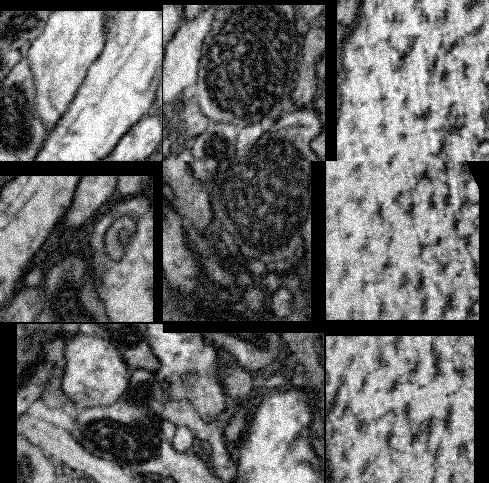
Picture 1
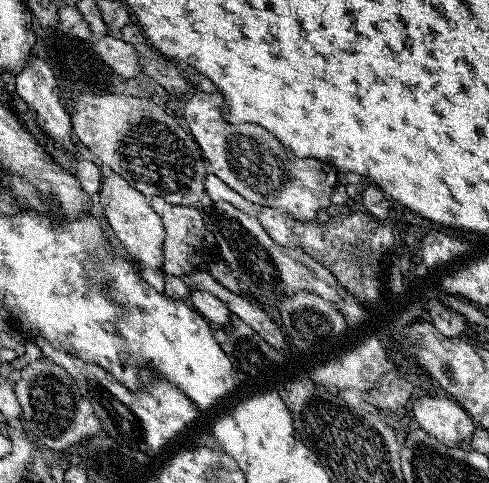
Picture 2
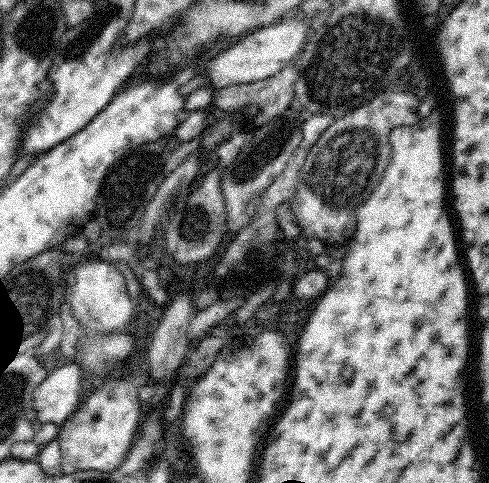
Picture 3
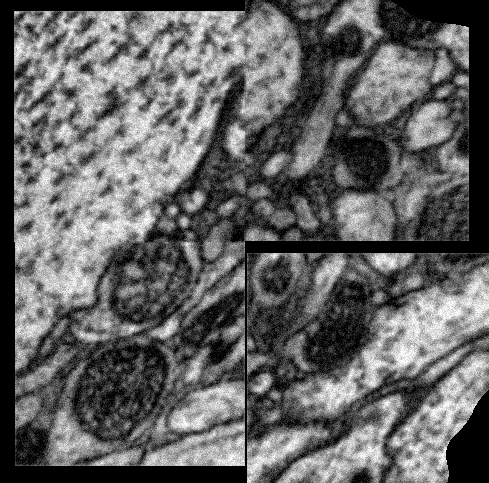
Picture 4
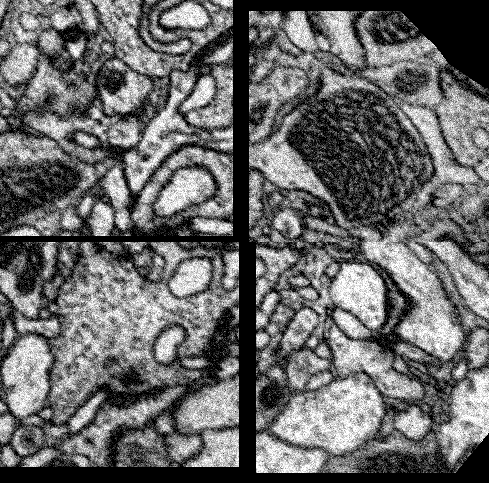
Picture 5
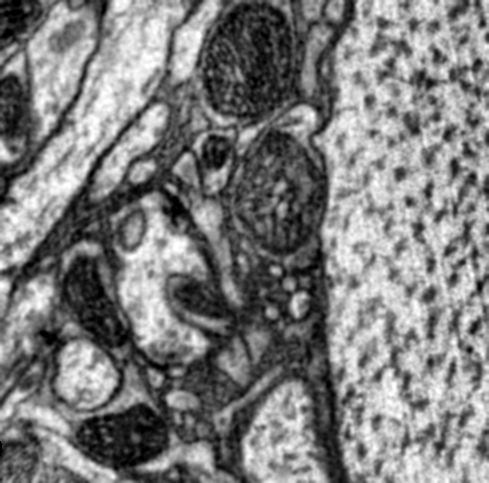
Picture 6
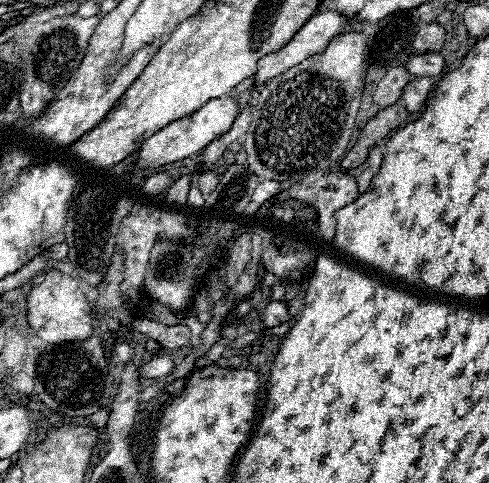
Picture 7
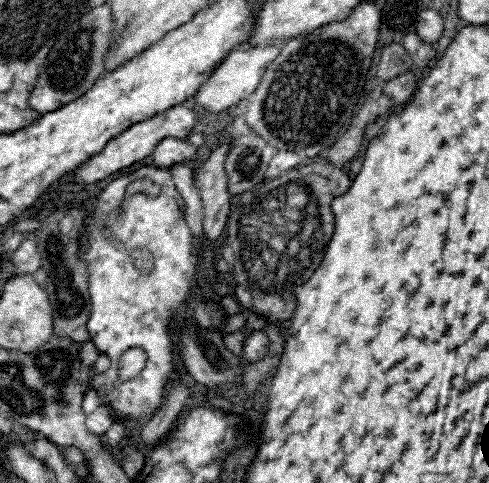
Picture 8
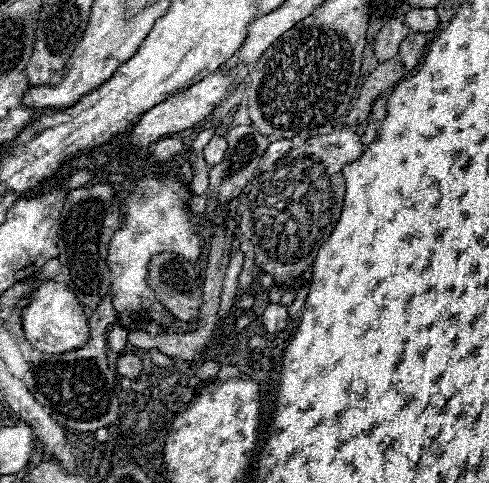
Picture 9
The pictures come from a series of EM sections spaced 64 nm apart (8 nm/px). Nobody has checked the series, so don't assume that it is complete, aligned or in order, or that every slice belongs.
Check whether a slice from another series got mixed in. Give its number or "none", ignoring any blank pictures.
5

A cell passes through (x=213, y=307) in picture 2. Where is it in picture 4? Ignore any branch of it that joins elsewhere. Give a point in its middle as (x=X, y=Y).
(x=260, y=382)

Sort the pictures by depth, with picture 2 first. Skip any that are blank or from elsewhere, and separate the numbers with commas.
2, 3, 4, 7, 9, 6, 1, 8

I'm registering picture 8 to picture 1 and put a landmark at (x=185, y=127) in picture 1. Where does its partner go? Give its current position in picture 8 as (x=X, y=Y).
(x=223, y=135)

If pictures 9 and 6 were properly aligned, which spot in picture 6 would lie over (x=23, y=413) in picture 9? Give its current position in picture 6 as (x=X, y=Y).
(x=92, y=477)

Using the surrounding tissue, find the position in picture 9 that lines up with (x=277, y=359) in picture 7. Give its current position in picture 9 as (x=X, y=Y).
(x=280, y=365)

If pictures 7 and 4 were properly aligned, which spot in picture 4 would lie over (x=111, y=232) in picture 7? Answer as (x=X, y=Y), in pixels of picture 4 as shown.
(x=329, y=310)

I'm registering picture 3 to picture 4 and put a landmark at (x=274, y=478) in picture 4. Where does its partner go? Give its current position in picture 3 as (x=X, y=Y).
(x=164, y=30)

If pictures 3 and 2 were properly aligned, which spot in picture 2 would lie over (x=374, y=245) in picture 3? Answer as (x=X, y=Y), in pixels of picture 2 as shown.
(x=340, y=142)

